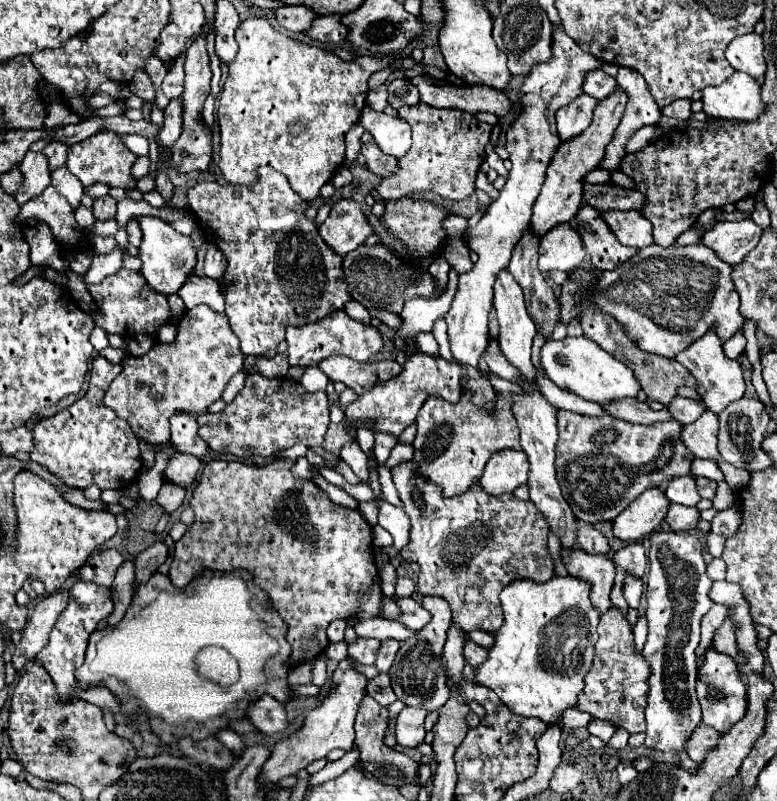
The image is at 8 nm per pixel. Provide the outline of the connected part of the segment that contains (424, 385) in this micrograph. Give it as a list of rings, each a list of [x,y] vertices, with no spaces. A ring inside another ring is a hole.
[[[407,337],[405,347],[407,347],[407,351],[405,351],[407,361],[403,363],[403,371],[397,377],[383,381],[381,385],[375,385],[369,393],[361,395],[353,405],[349,405],[345,409],[345,415],[349,419],[355,419],[357,427],[365,425],[371,431],[387,431],[387,433],[399,435],[407,425],[411,425],[415,421],[421,405],[425,403],[425,399],[429,395],[437,395],[449,403],[457,403],[457,399],[461,395],[463,367],[459,367],[455,361],[443,359],[441,355],[433,357],[433,355],[427,355],[423,351],[417,351],[413,337]],[[365,417],[375,419],[375,423],[373,425],[363,423]]]

